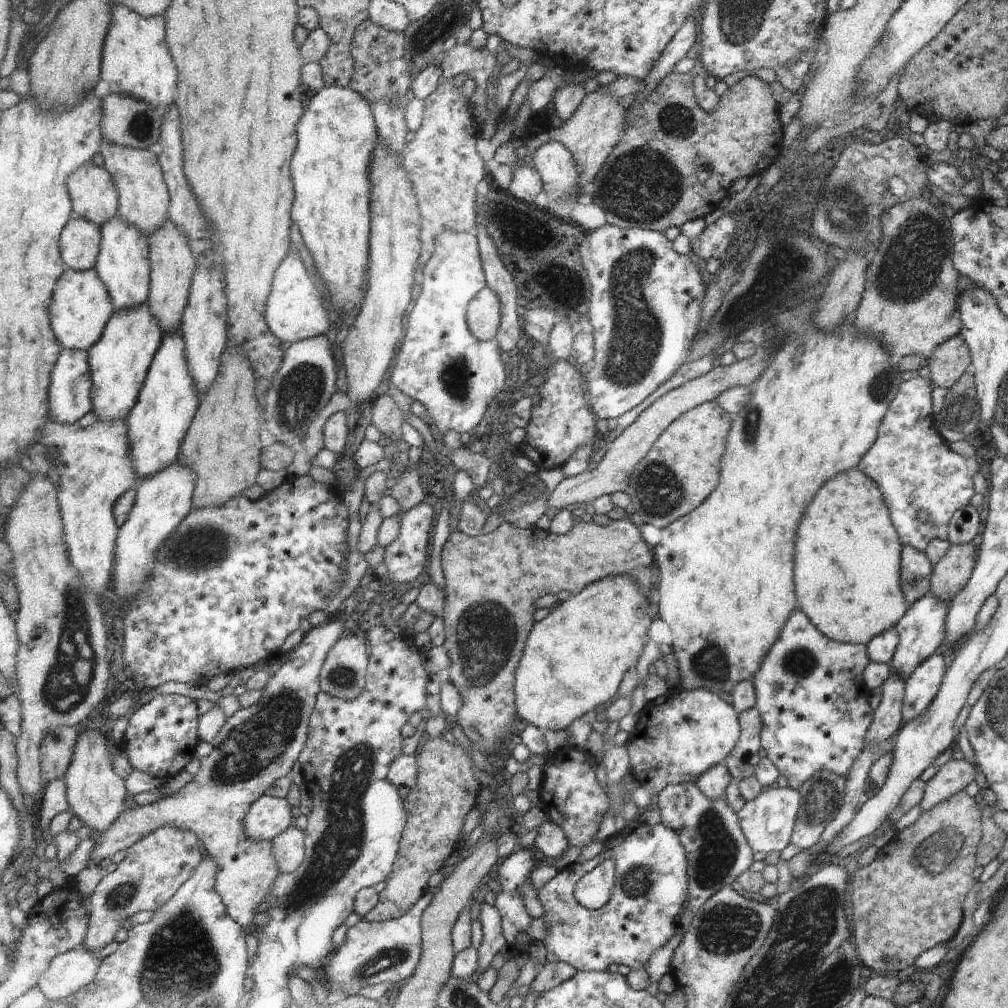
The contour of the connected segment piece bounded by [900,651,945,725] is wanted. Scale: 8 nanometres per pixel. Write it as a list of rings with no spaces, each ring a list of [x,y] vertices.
[[[935,651],[911,670],[909,678],[904,682],[903,702],[901,702],[903,725],[925,712],[925,708],[939,690],[944,669],[942,653]]]

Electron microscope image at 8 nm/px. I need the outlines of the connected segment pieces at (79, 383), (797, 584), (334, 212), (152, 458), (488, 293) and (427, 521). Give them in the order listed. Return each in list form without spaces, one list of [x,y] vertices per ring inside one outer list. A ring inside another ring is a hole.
[[[64,349],[53,370],[49,389],[49,416],[63,425],[74,425],[93,411],[93,376],[89,364],[89,352]]]
[[[857,468],[829,478],[805,506],[795,530],[793,544],[793,588],[801,612],[829,640],[866,645],[873,636],[889,628],[905,614],[905,598],[899,590],[899,563],[902,545],[889,522],[879,488]]]
[[[327,86],[319,92],[319,94],[312,94],[309,101],[309,108],[303,112],[299,124],[297,124],[297,150],[293,154],[293,190],[295,190],[295,200],[293,200],[293,220],[297,224],[301,236],[303,238],[303,246],[312,254],[312,258],[316,267],[321,272],[322,280],[329,286],[329,294],[331,300],[339,306],[340,314],[346,314],[350,311],[357,311],[356,316],[361,312],[366,293],[362,291],[363,280],[368,273],[368,280],[370,280],[370,264],[371,264],[371,250],[370,237],[372,236],[372,218],[371,218],[371,164],[373,164],[373,154],[377,148],[377,138],[379,138],[379,130],[376,123],[376,118],[373,116],[372,106],[364,95],[359,94],[351,87],[342,86]]]
[[[178,330],[165,334],[141,389],[137,406],[126,419],[131,460],[140,480],[151,478],[177,462],[186,434],[200,409],[199,395],[195,378],[189,370],[183,334]]]
[[[485,287],[469,304],[467,310],[469,328],[475,338],[490,341],[496,338],[503,322],[501,300],[489,287]]]
[[[419,503],[406,512],[401,511],[400,531],[398,537],[385,547],[385,562],[388,569],[387,575],[393,582],[400,584],[409,584],[413,580],[417,580],[425,568],[427,568],[427,560],[429,560],[429,546],[431,546],[431,530],[433,530],[433,522],[435,522],[435,508],[433,505]]]

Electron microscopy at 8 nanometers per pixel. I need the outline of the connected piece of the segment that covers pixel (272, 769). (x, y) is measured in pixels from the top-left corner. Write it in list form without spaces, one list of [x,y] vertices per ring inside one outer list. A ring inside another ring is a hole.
[[[337,620],[322,627],[307,628],[303,642],[293,652],[303,664],[298,669],[284,664],[261,690],[263,700],[259,704],[241,708],[227,718],[213,742],[214,750],[200,759],[200,769],[191,784],[172,796],[123,812],[96,840],[92,864],[98,865],[105,858],[131,848],[159,828],[173,826],[190,830],[204,842],[208,856],[219,866],[216,889],[228,913],[244,929],[252,930],[257,908],[269,901],[273,884],[281,872],[273,843],[254,841],[244,831],[244,820],[251,805],[277,780],[287,777],[301,758],[308,741],[310,717],[322,691],[321,671],[328,652],[339,642],[339,636],[341,626]]]

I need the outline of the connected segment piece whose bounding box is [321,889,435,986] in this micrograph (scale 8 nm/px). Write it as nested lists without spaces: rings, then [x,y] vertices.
[[[427,889],[420,901],[401,918],[386,921],[369,921],[362,918],[347,930],[347,939],[344,943],[325,956],[325,960],[329,962],[327,964],[329,968],[327,968],[327,974],[323,974],[325,978],[321,976],[321,980],[327,980],[329,984],[333,984],[333,978],[337,978],[337,980],[351,978],[351,980],[357,980],[357,984],[361,984],[361,986],[375,986],[379,982],[399,982],[405,978],[410,979],[416,973],[415,970],[417,970],[422,955],[422,914],[431,904],[433,896],[435,896],[435,890]]]

